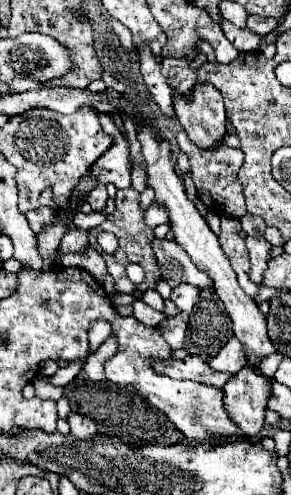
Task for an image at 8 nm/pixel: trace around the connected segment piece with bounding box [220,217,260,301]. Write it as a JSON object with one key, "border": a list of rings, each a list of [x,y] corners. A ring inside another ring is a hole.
{"border":[[[222,217],[222,233],[220,233],[220,245],[222,245],[222,251],[226,253],[226,257],[230,259],[232,263],[232,269],[234,273],[238,275],[238,283],[240,287],[256,301],[256,295],[258,295],[258,285],[254,285],[250,279],[248,279],[248,269],[242,267],[242,265],[250,265],[248,261],[248,249],[244,245],[244,239],[238,235],[240,233],[240,221],[238,219],[230,219],[230,217]]]}

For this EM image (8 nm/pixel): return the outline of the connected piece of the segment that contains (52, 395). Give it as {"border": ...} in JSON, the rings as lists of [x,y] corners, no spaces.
{"border":[[[42,371],[36,375],[36,379],[32,381],[34,387],[36,387],[36,395],[42,397],[42,399],[52,399],[52,401],[58,401],[62,395],[64,395],[64,387],[56,387],[48,381],[48,375],[44,375]]]}

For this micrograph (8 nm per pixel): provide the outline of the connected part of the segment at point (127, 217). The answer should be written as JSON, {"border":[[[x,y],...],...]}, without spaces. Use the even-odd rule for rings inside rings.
{"border":[[[128,187],[128,189],[120,189],[118,193],[116,193],[116,209],[106,217],[106,221],[104,223],[100,223],[98,227],[94,227],[94,229],[98,229],[98,231],[112,231],[116,237],[118,237],[118,249],[112,253],[112,255],[108,255],[108,253],[104,253],[102,249],[98,251],[102,257],[104,257],[104,261],[106,261],[106,267],[108,267],[108,273],[114,277],[114,283],[116,283],[116,291],[118,293],[134,293],[134,291],[146,291],[146,289],[152,289],[162,277],[160,277],[160,269],[158,269],[158,265],[156,265],[156,257],[154,257],[154,253],[152,253],[152,239],[154,239],[154,233],[150,231],[150,227],[144,223],[144,211],[140,209],[140,205],[138,205],[138,201],[140,201],[140,195],[132,189],[132,187]],[[128,263],[138,263],[142,269],[144,269],[144,281],[140,283],[140,285],[134,285],[130,279],[128,279],[128,275],[126,275],[126,265]]]}

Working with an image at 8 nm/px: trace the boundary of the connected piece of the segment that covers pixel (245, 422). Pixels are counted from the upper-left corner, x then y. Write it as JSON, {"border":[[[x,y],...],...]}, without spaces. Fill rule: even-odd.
{"border":[[[244,367],[240,373],[224,385],[224,409],[230,419],[244,431],[244,435],[254,437],[264,427],[264,413],[268,401],[268,381],[260,377],[258,367]]]}

